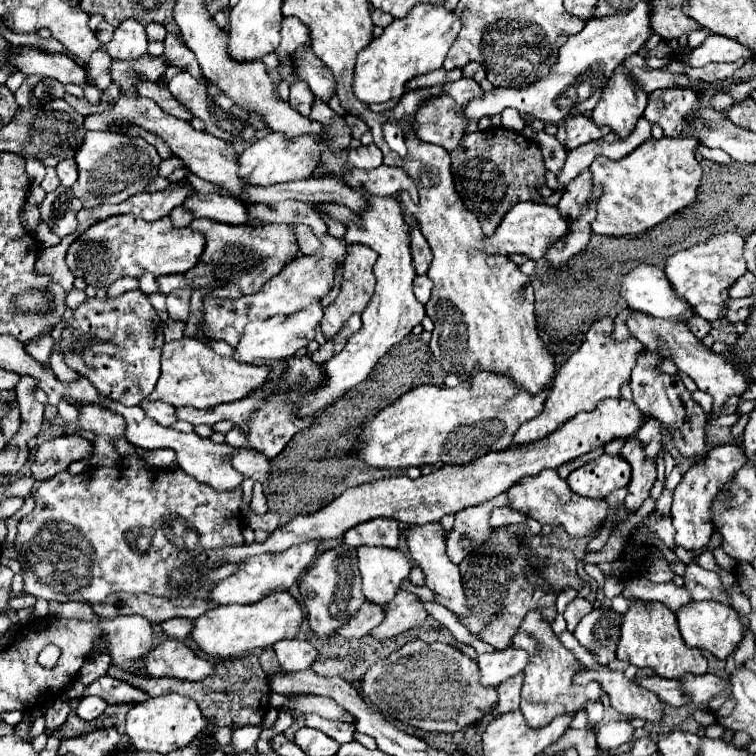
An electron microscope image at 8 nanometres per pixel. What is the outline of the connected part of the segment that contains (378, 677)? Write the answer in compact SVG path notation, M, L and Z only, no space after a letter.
M408 641L390 657L372 665L364 677L362 693L378 711L390 713L404 725L422 731L456 733L478 723L496 707L496 689L480 685L480 669L474 659L446 643Z

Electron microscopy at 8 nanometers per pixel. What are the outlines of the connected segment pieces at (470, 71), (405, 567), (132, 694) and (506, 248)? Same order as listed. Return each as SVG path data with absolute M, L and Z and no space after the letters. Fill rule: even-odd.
M470 61L468 65L464 65L462 71L464 71L464 77L470 77L470 79L474 79L474 81L478 81L478 83L486 77L484 67L482 67L480 63L476 63L476 61Z
M360 547L358 569L362 573L362 593L368 601L386 605L394 599L398 585L410 575L412 563L398 549Z
M100 677L96 679L92 685L88 685L82 693L82 697L86 695L98 695L102 697L108 705L114 705L114 703L128 703L128 701L146 701L148 695L142 693L140 689L128 685L126 681L120 681L120 679L114 679L114 677Z
M516 203L510 213L504 217L504 221L498 225L496 233L492 237L484 237L484 249L488 253L500 253L500 255L512 255L522 253L530 259L540 259L546 255L548 247L556 241L564 239L568 235L570 227L566 219L560 215L558 207L546 205L546 203Z

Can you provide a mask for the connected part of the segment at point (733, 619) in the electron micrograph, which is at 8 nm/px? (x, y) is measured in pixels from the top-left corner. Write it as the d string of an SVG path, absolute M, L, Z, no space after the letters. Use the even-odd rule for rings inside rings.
M692 601L686 607L682 607L676 615L684 643L694 649L706 649L716 659L726 659L744 637L744 627L740 623L740 615L736 613L736 609L716 601Z

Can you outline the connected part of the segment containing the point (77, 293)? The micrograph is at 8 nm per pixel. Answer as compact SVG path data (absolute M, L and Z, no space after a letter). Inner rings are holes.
M73 288L66 297L66 305L72 310L76 310L77 307L86 299L86 294L83 290Z

